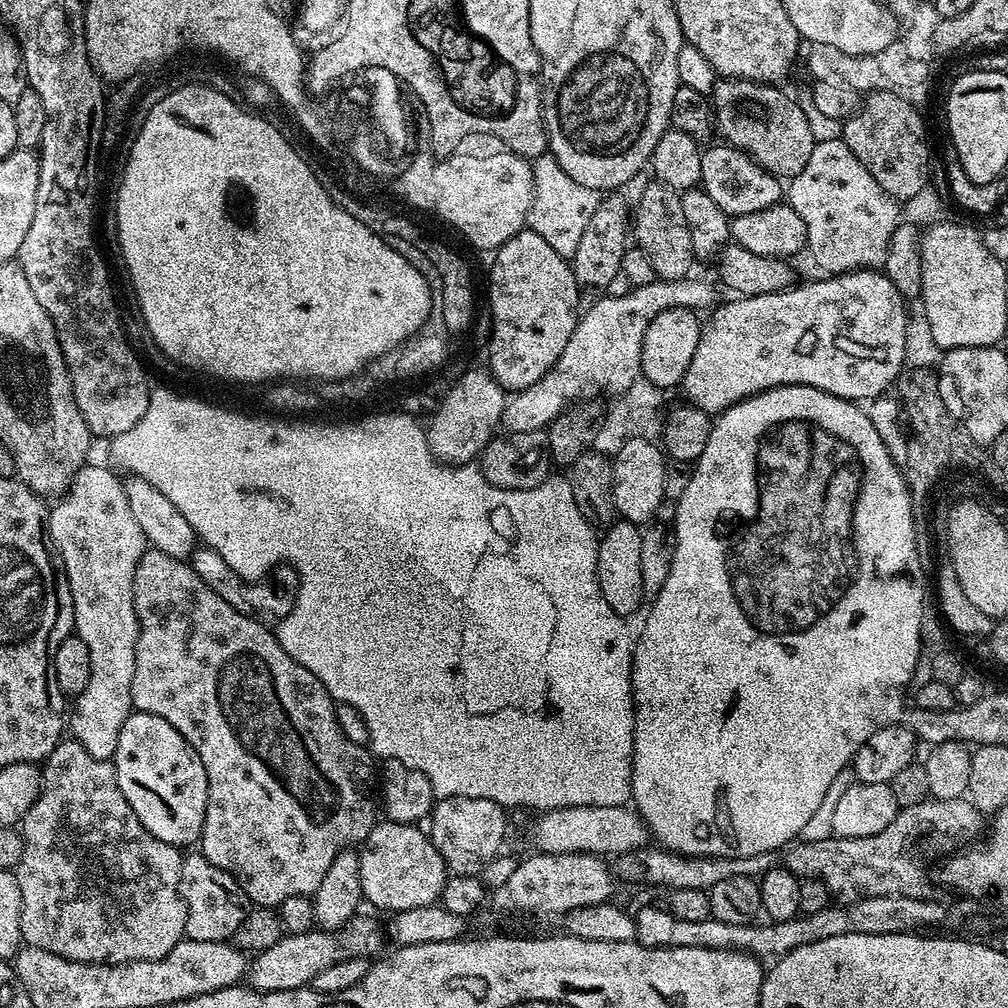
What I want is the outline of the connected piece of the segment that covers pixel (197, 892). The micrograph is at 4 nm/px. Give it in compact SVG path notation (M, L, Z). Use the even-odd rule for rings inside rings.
M192 851L180 862L179 890L182 902L186 906L185 937L198 942L231 941L233 939L231 936L240 927L245 927L250 901L231 874L214 866L214 862L207 860L203 852Z

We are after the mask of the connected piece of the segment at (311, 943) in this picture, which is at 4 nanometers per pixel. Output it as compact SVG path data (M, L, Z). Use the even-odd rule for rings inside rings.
M363 914L353 916L343 928L285 934L274 942L274 946L263 949L256 961L251 961L250 984L258 992L289 992L311 985L314 974L326 970L334 960L368 958L379 948L380 924Z

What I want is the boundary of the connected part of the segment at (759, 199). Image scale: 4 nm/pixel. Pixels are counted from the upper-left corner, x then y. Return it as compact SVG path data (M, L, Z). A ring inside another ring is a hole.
M727 142L719 143L713 143L701 151L702 178L700 184L704 192L710 194L710 198L714 198L714 203L729 218L742 214L754 214L754 210L766 210L770 206L781 203L782 184L777 177L767 172L751 156L747 156L740 149L732 147Z

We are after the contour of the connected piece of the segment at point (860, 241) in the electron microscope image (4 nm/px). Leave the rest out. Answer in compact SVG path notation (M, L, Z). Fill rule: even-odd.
M842 138L816 143L809 161L789 179L784 198L802 218L807 228L808 254L823 273L883 267L891 236L900 224L901 207L874 181Z

